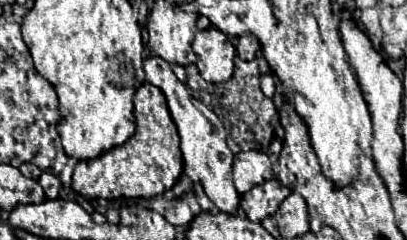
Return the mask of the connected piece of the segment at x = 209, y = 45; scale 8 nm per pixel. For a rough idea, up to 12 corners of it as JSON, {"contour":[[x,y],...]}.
{"contour":[[213,27],[197,31],[193,51],[209,83],[231,79],[235,47]]}

